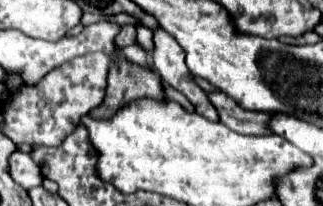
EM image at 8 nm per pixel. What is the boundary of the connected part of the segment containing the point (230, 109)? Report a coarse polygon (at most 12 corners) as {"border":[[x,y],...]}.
{"border":[[227,94],[209,100],[225,126],[239,134],[267,136],[267,112],[241,110]]}

